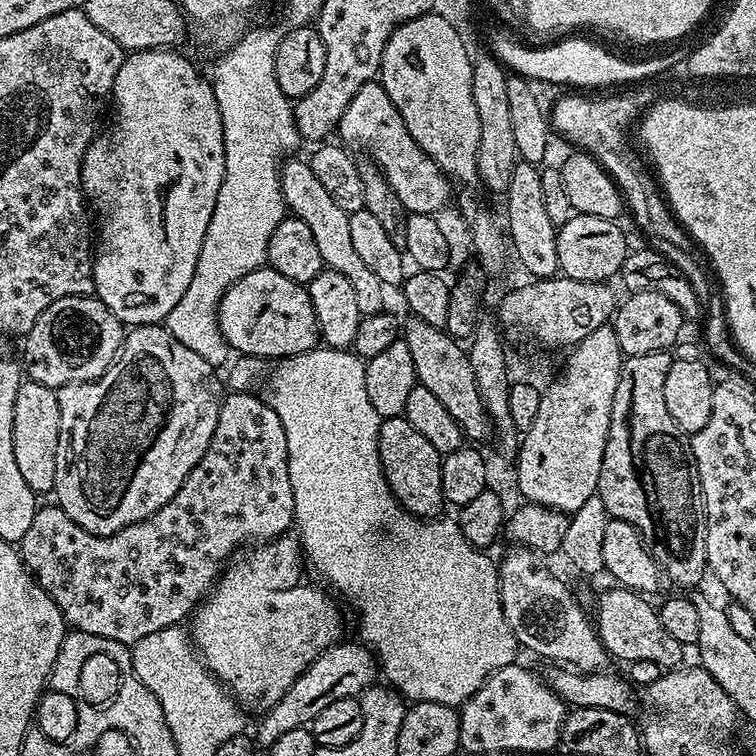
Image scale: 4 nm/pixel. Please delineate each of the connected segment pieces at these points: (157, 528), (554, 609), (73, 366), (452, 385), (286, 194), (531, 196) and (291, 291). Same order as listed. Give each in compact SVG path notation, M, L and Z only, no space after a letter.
M229 391L221 399L218 410L218 426L214 426L214 438L210 438L210 446L206 446L206 454L202 454L198 466L194 466L194 470L190 470L190 474L186 474L186 482L182 482L182 486L178 486L178 494L174 494L174 498L170 498L170 502L166 502L166 506L162 506L162 510L150 514L150 518L146 518L142 522L134 522L109 536L99 536L90 534L85 528L75 524L59 506L51 507L37 507L34 522L30 522L26 534L18 542L20 559L23 560L28 571L35 576L39 584L44 587L48 597L60 607L60 613L75 631L98 634L98 638L110 638L114 642L122 642L131 646L142 638L146 638L146 634L154 634L157 630L183 625L219 580L220 573L229 559L227 556L231 552L239 553L245 545L252 546L257 542L275 540L277 536L285 535L293 527L296 511L294 510L294 490L290 490L286 430L282 430L282 422L278 422L278 414L274 414L274 410L268 405L267 400L250 392Z
M512 546L512 549L504 556L504 561L499 561L500 569L500 601L502 602L502 614L506 614L506 622L514 634L517 645L521 649L529 648L536 656L544 660L556 660L560 666L574 666L575 671L602 672L609 667L610 657L600 635L590 623L590 616L584 613L579 602L572 597L572 592L547 568L540 564L541 553L532 548Z
M95 295L58 298L58 302L46 306L46 310L42 310L38 322L34 322L34 326L23 337L23 371L26 373L27 379L38 382L47 388L57 389L67 384L87 384L100 377L116 361L120 347L124 345L125 335L125 325L121 324L118 317L103 302L97 300Z
M409 315L407 319L402 324L402 338L406 346L410 346L417 381L426 386L426 390L431 390L438 397L438 402L446 406L446 410L450 410L454 422L458 422L464 432L465 441L478 442L474 440L486 439L488 432L493 431L492 420L478 394L478 382L468 361L465 345L452 339L445 329L430 326L430 322L422 322L422 318Z
M288 158L283 161L280 173L285 209L302 222L306 222L306 226L310 226L310 231L314 233L314 239L318 245L318 251L322 253L324 266L338 270L338 274L350 278L350 286L354 290L354 298L358 301L361 316L385 311L386 286L362 263L362 258L358 258L358 253L354 251L350 238L350 213L334 203L334 198L330 198L330 194L322 186L322 182L318 182L318 178L314 178L314 170L307 159L292 159Z
M517 161L514 174L510 174L510 186L504 200L504 212L508 215L507 239L516 247L520 264L532 278L547 278L558 272L558 226L550 222L546 214L546 201L542 195L541 169L524 161Z
M271 266L254 270L242 278L238 278L238 282L229 286L226 294L220 300L218 322L222 330L222 338L226 338L229 349L241 356L261 358L297 356L303 352L309 352L318 344L314 306L310 306L310 294L307 287L278 274L278 270L274 270Z

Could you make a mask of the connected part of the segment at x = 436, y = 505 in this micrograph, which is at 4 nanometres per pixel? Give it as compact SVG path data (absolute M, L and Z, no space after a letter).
M404 415L381 419L378 454L386 482L400 506L415 516L439 517L440 507L446 504L442 490L442 453L434 450Z

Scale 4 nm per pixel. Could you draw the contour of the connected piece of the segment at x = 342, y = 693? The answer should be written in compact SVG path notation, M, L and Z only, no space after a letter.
M355 643L331 644L321 656L310 662L308 669L296 679L290 690L286 690L286 694L282 694L280 701L259 717L260 725L257 726L256 732L254 731L254 740L261 749L268 750L282 734L289 733L290 730L309 727L312 720L318 718L318 713L325 706L330 706L330 702L338 702L338 698L351 696L359 698L363 692L377 683L376 656L367 644Z

